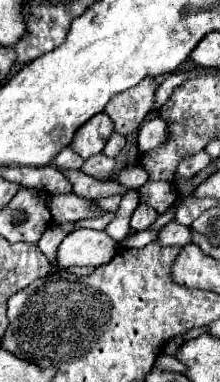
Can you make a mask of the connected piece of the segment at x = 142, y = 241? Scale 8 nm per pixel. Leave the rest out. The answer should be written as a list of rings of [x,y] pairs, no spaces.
[[[142,230],[142,232],[138,232],[138,234],[132,234],[132,238],[124,240],[122,246],[126,246],[126,248],[128,248],[128,246],[130,246],[130,248],[146,246],[146,244],[150,244],[152,240],[156,240],[158,234],[160,234],[160,230]]]

